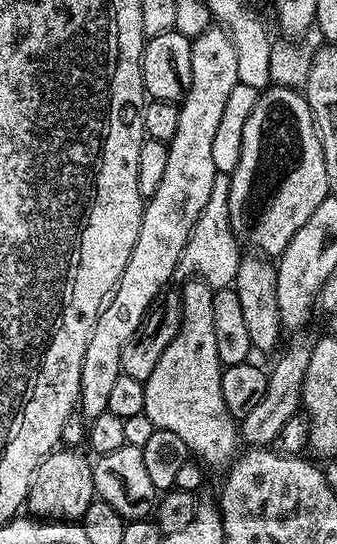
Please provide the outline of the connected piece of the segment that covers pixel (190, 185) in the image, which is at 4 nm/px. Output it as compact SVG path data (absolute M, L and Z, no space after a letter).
M209 26L192 40L190 90L178 104L180 109L178 130L168 144L166 171L162 177L162 183L152 196L147 197L138 230L138 242L134 242L130 262L126 262L126 270L122 270L122 278L116 284L116 291L112 293L110 299L105 303L103 312L100 313L100 321L94 326L94 330L90 334L90 342L86 346L86 358L82 358L78 408L85 421L91 422L94 418L98 418L98 414L108 411L114 382L122 374L120 370L122 346L126 346L127 340L134 335L134 330L138 330L138 326L142 322L146 310L154 302L154 298L158 298L158 294L171 285L168 283L176 276L176 267L182 258L182 250L186 246L202 210L206 210L210 190L214 190L214 178L218 175L213 157L214 134L218 131L218 121L222 119L222 109L230 98L230 90L234 90L236 84L239 84L239 78L234 43L231 42L223 28Z

